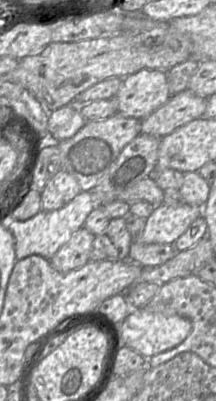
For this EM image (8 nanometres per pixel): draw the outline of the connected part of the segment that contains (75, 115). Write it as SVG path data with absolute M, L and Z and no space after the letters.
M77 104L62 106L49 114L49 140L61 142L74 136L85 124L86 119Z

